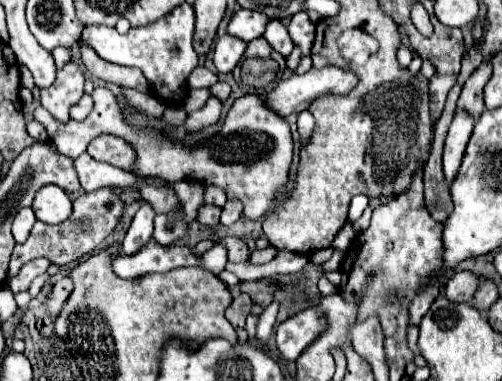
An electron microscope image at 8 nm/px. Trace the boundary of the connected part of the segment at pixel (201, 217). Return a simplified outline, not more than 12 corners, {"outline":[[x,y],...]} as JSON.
{"outline":[[203,205],[197,221],[213,227],[219,223],[221,207]]}

